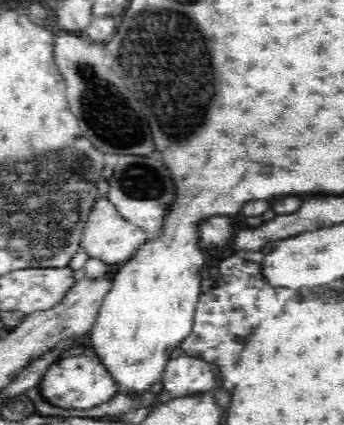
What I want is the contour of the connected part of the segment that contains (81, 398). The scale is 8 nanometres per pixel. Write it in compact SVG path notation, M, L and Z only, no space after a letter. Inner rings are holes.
M84 344L75 347L71 345L64 351L61 357L46 369L38 386L51 405L63 409L89 409L109 401L115 394L122 392L120 383L112 377L100 355L97 355L96 349Z

